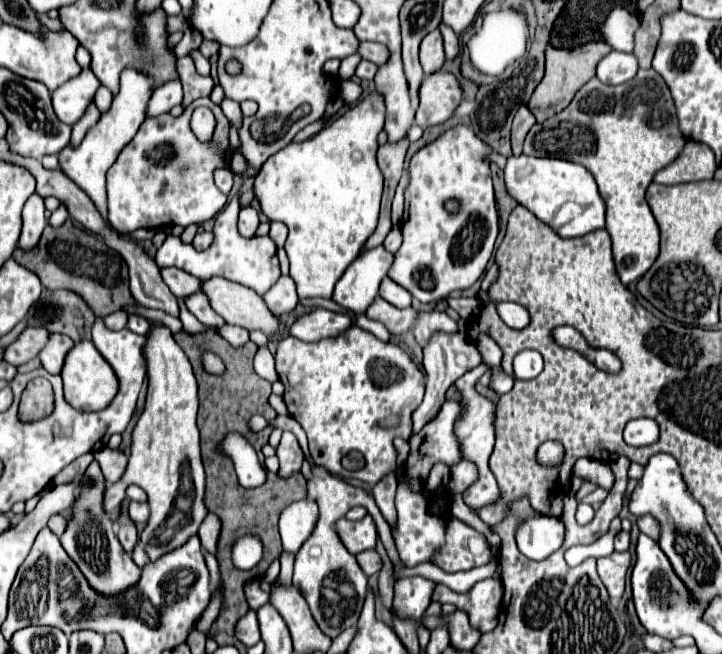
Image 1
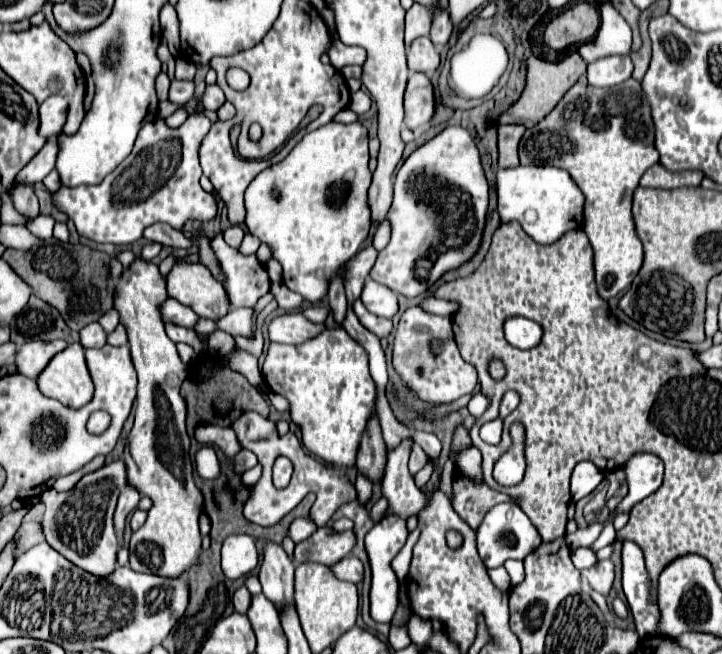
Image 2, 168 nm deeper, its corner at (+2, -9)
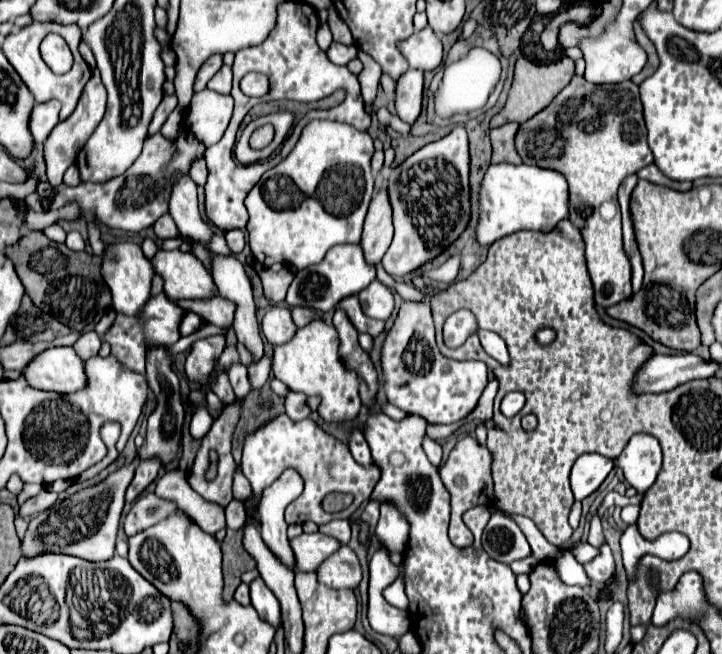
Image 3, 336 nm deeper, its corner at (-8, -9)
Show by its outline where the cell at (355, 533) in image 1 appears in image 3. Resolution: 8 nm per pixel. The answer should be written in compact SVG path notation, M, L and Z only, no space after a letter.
M321 532L301 534L299 538L291 540L299 572L315 572L321 566L321 562L335 554L341 546L343 544L339 540L333 540L331 536Z

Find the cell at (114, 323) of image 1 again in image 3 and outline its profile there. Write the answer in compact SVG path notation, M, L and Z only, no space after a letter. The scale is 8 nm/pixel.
M89 330L89 332L81 334L81 338L77 340L77 344L73 344L73 348L75 348L75 352L79 352L83 356L83 360L89 360L91 356L99 354L101 344L103 344L101 336L95 330Z

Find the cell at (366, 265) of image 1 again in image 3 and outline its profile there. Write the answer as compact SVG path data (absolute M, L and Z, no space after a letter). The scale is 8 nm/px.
M303 306L291 308L291 314L293 314L293 320L295 320L295 324L297 324L299 328L311 324L313 320L321 320L321 318L323 318L319 312L315 312L315 310L311 310L311 308L303 308Z

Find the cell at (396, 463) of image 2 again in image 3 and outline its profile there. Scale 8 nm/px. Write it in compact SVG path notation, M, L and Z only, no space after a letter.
M389 502L381 504L381 518L377 524L377 540L391 552L403 552L409 536L409 520L399 508Z

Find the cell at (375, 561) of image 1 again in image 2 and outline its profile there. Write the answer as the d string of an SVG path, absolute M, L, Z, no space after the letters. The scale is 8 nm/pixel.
M345 556L343 560L339 560L337 564L331 566L331 572L339 580L347 580L353 584L359 584L363 580L363 564L355 556Z

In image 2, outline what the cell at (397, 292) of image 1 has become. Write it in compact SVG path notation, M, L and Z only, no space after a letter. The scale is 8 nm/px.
M367 278L363 292L361 292L361 302L365 304L365 308L369 308L369 312L383 316L383 318L393 318L397 312L397 296L393 290L383 288L381 284L377 284L375 280Z

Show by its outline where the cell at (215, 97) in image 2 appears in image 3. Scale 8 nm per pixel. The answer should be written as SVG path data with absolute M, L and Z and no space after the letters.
M223 66L223 68L215 74L215 78L209 80L207 88L209 88L209 90L215 90L215 92L219 92L219 94L229 94L229 92L231 92L231 68L229 68L229 66Z

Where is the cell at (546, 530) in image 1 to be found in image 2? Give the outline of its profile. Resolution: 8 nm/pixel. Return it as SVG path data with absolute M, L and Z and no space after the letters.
M509 502L493 506L485 514L483 522L477 528L477 550L479 550L479 556L481 556L481 560L483 560L483 564L487 568L503 566L503 562L509 560L509 558L523 560L529 552L537 550L539 546L541 546L541 536L533 528L533 524L529 522L529 518L523 516L523 512L521 512L519 506L509 504Z

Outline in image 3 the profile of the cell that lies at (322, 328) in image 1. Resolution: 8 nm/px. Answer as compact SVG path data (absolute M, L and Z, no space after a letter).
M273 306L265 318L261 320L261 330L265 334L265 338L277 346L277 344L287 344L295 332L299 330L297 324L291 318L291 310L285 306Z

